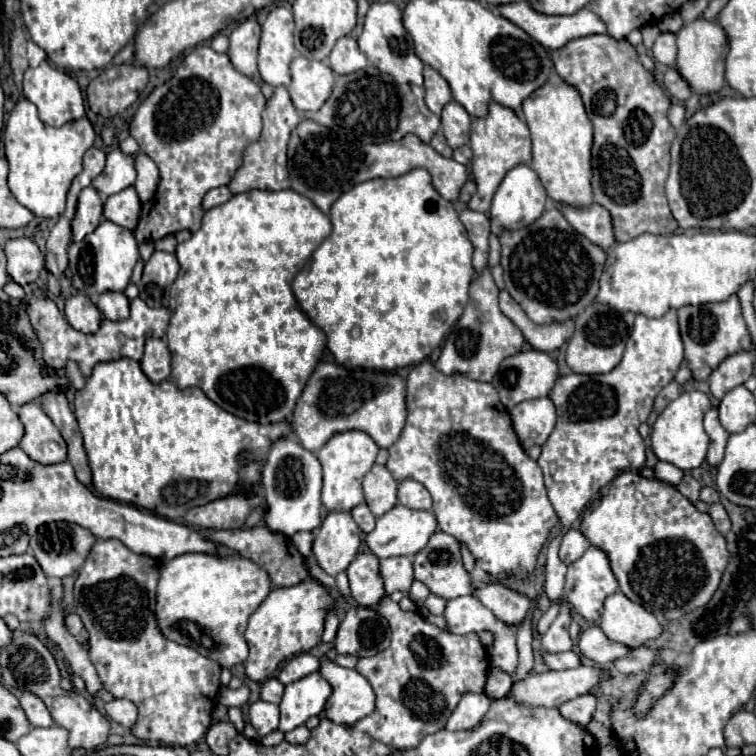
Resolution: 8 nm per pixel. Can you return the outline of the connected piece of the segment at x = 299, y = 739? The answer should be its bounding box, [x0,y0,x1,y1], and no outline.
[285,726,311,744]

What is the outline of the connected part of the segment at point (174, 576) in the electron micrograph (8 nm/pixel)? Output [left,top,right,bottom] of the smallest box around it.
[157,554,269,668]

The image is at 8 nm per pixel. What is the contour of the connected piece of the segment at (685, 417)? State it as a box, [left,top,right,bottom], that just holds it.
[651,390,711,470]

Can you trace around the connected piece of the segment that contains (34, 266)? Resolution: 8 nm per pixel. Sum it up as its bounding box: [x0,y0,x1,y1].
[5,238,45,286]

